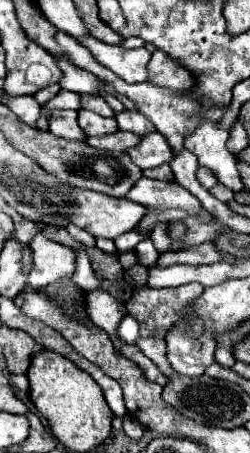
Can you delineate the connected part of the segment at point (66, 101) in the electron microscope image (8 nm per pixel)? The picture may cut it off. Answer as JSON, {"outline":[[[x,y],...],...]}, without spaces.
{"outline":[[[61,90],[55,98],[51,98],[49,102],[45,102],[45,104],[41,106],[41,114],[39,114],[39,120],[37,120],[37,128],[39,128],[39,130],[45,130],[45,128],[47,128],[49,112],[59,110],[59,108],[73,108],[73,110],[77,110],[77,108],[79,108],[79,94]]]}

